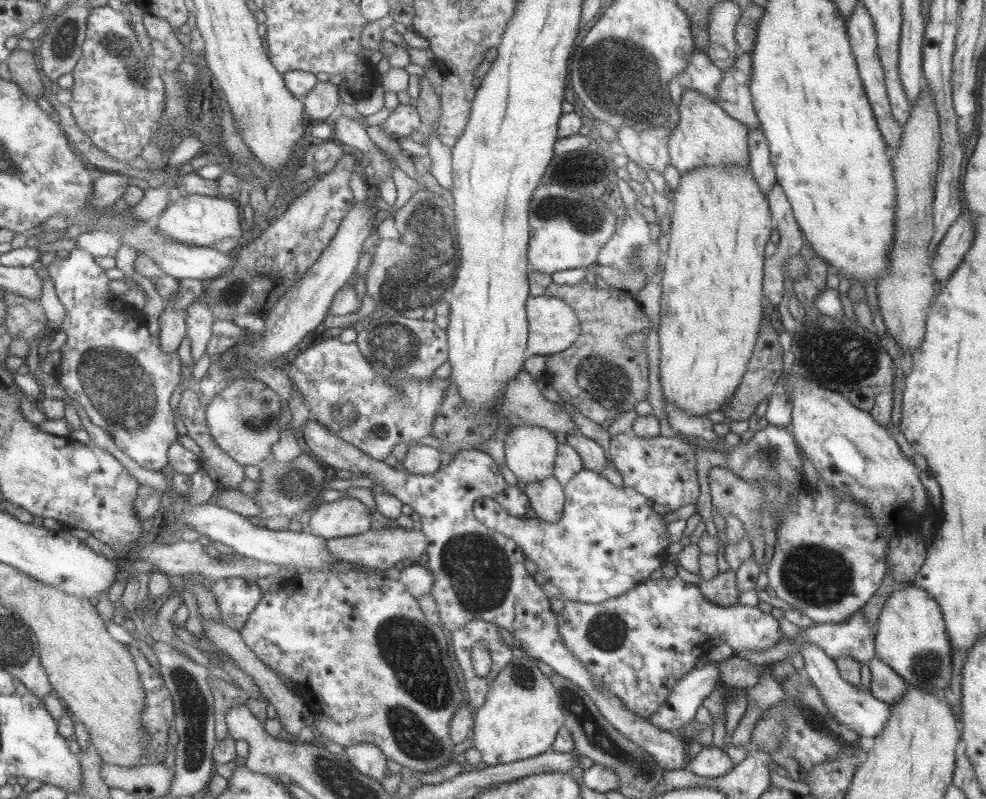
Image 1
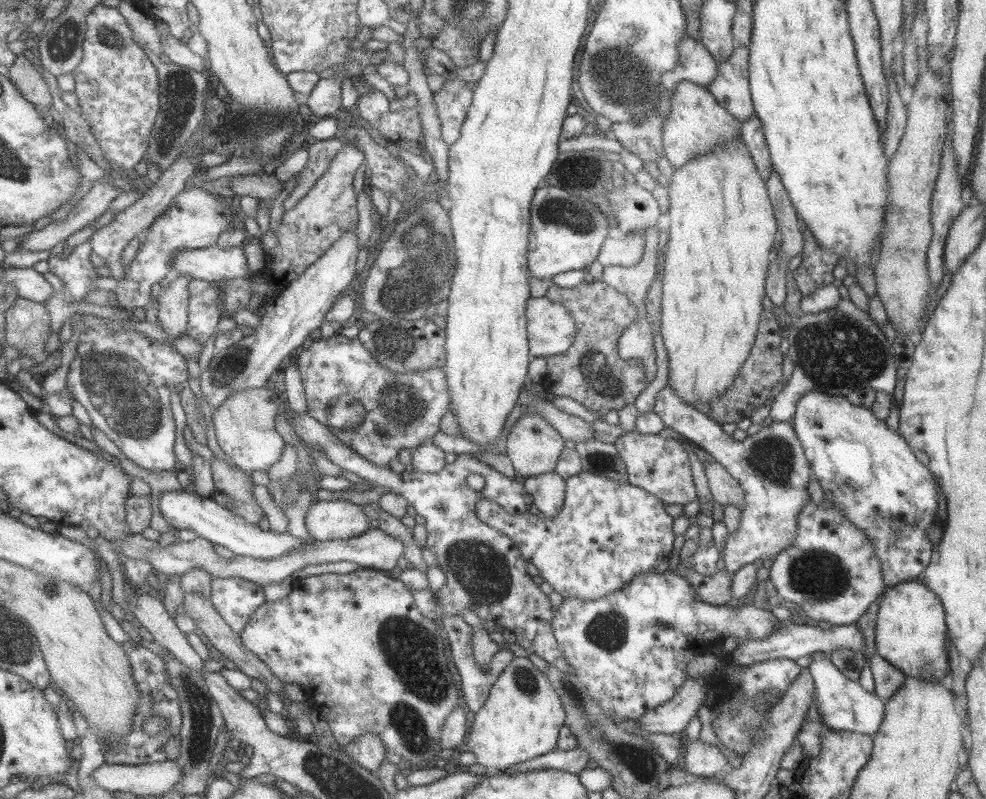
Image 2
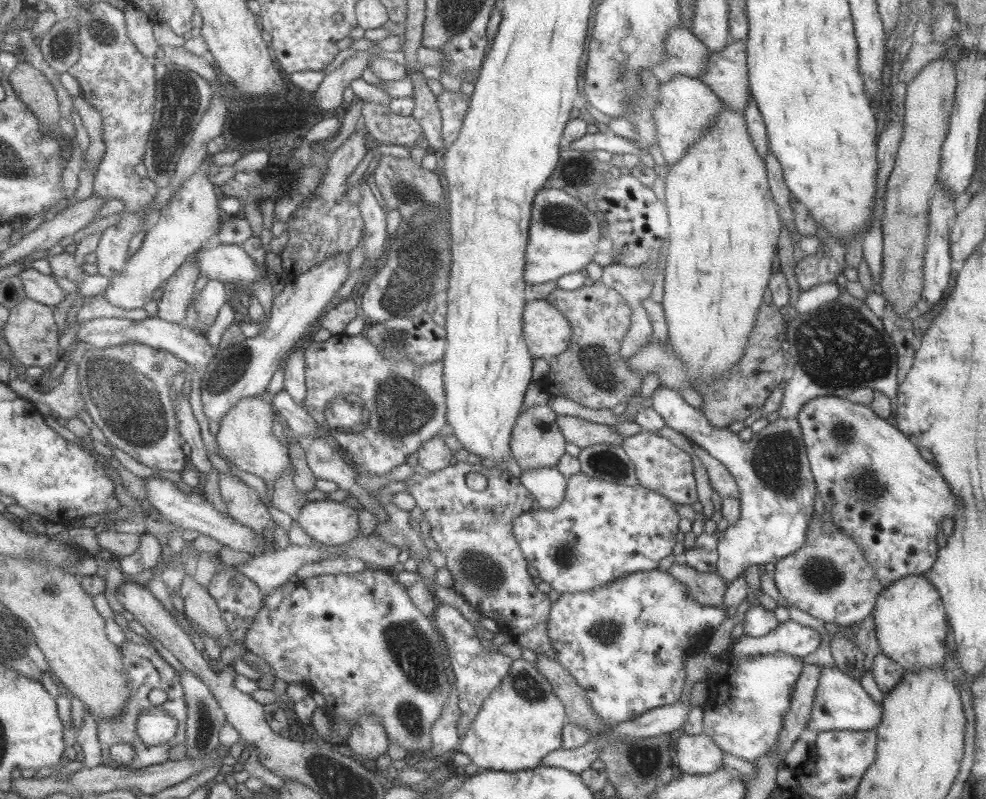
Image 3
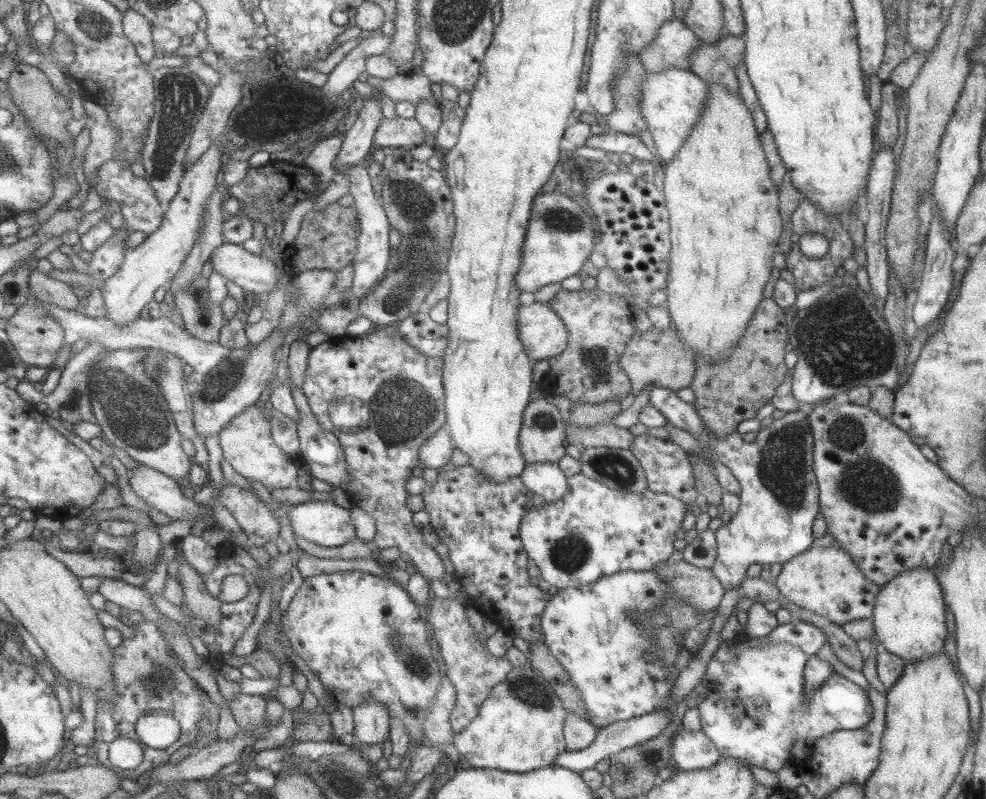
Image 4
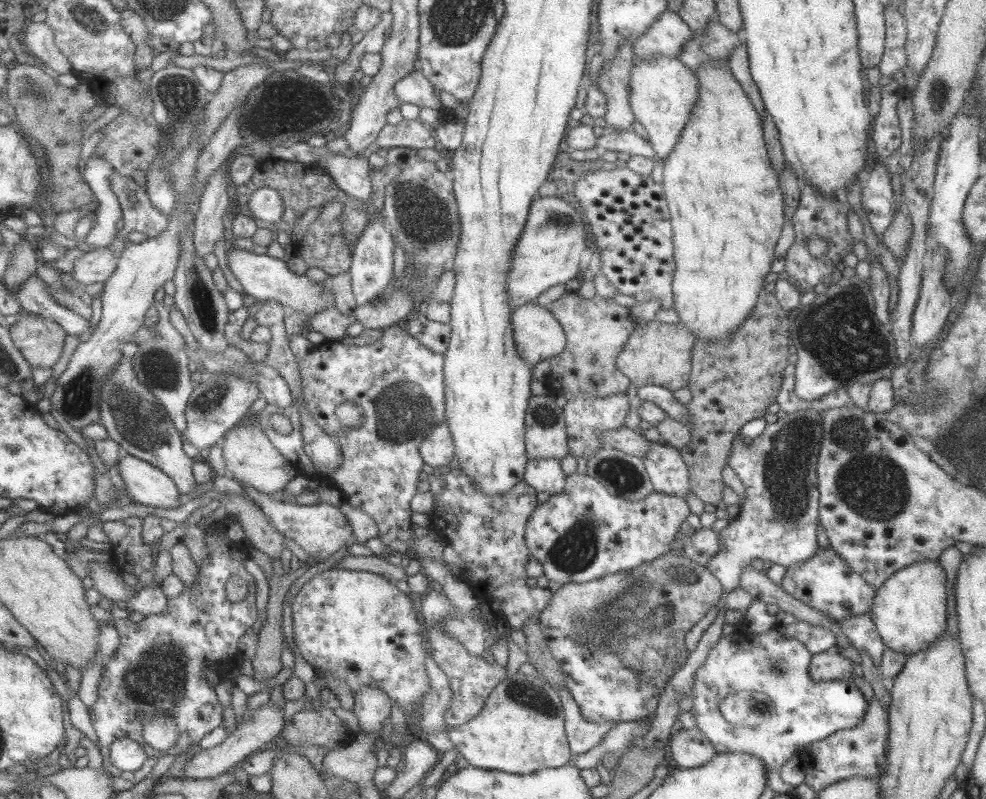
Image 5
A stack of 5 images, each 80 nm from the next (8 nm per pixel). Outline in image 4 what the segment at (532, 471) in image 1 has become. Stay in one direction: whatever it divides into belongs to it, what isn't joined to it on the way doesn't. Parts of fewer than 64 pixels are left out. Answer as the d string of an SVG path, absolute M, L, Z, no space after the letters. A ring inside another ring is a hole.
M545 399L529 401L522 412L517 439L523 462L557 463L568 444L563 428L564 415Z

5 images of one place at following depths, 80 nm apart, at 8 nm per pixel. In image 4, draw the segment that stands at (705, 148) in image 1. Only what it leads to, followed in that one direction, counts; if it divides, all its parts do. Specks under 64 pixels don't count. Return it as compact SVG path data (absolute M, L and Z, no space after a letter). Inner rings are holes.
M668 66L659 72L646 72L641 81L639 112L647 124L647 130L655 144L658 164L671 163L689 131L695 127L707 101L707 84L695 73L685 68Z

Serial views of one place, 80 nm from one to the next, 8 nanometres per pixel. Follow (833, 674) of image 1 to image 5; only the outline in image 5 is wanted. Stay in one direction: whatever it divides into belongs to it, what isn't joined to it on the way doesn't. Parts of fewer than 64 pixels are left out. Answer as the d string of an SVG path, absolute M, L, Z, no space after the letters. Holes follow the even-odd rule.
M774 627L765 633L760 633L759 635L754 634L749 630L733 630L731 635L719 637L719 641L715 643L709 650L709 655L704 660L704 663L701 666L698 666L698 669L695 671L694 683L692 684L692 689L689 692L689 695L692 694L692 706L690 713L695 719L696 727L707 737L707 740L714 746L714 749L717 753L723 752L736 752L737 754L754 754L758 756L762 760L764 767L767 770L775 770L780 767L786 760L789 760L791 756L797 754L798 748L803 748L807 746L810 742L823 740L823 738L827 738L829 734L833 734L836 730L843 730L848 728L853 728L857 726L862 720L863 715L865 715L865 710L867 709L868 703L867 700L862 696L859 689L855 686L854 683L850 683L849 681L827 681L822 680L821 682L811 682L809 675L807 674L807 667L811 658L811 654L809 651L805 649L805 646L801 644L799 641L783 638L781 635L781 628ZM733 696L733 702L735 702L735 698L739 696L739 698L743 698L743 700L749 700L750 706L749 712L747 712L747 719L743 722L735 722L735 724L731 724L731 722L727 722L725 718L723 718L723 714L719 712L719 704L721 704L721 700L725 700Z

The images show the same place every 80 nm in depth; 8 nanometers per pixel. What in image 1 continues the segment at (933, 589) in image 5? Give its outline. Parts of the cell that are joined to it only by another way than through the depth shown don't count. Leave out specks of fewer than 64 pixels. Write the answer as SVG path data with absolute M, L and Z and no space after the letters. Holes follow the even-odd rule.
M915 586L896 587L878 616L874 634L874 656L907 684L923 693L937 695L947 689L951 678L951 647L941 608Z

